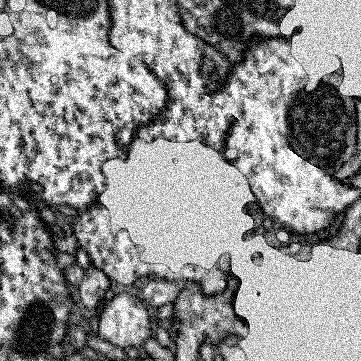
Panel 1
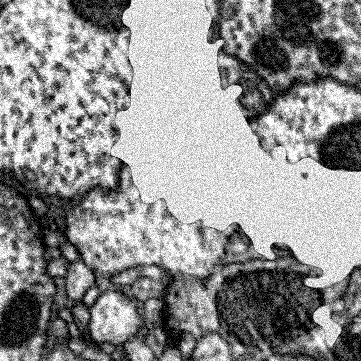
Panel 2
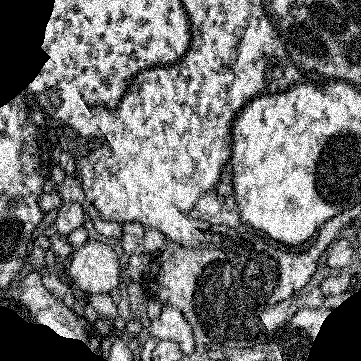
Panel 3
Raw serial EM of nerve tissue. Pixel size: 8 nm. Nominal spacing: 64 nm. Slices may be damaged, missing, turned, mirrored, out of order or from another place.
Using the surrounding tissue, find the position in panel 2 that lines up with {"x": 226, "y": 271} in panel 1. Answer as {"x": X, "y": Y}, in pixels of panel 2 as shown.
{"x": 214, "y": 275}

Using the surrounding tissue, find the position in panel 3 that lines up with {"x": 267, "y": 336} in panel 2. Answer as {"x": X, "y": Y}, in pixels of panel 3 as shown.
{"x": 233, "y": 331}

